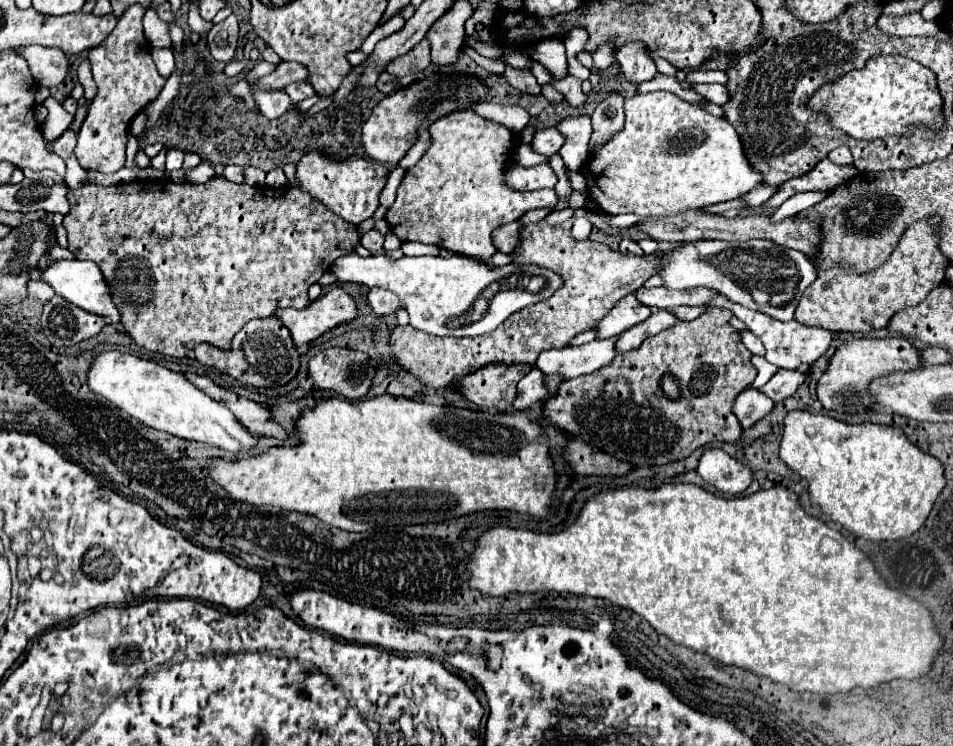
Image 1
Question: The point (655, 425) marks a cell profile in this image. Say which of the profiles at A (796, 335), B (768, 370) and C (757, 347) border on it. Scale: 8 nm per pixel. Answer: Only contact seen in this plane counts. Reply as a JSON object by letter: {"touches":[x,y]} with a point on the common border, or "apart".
{"A":{"touches":[723,307]},"B":{"touches":[755,368]},"C":{"touches":[744,344]}}

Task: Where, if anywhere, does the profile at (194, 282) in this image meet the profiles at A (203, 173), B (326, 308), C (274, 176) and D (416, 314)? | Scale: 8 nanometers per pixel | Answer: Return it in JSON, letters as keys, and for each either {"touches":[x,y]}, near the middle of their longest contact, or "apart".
{"A":{"touches":[201,182]},"B":{"touches":[292,307]},"C":{"touches":[276,188]},"D":{"touches":[339,257]}}

